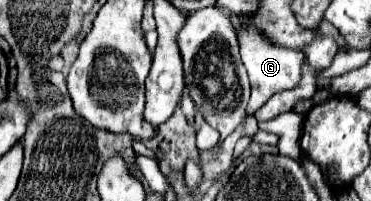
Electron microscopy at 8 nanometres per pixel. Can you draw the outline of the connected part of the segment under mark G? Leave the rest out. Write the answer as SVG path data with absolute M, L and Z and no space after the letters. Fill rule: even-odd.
M233 22L235 30L237 30L237 40L239 40L239 50L241 50L241 58L243 64L247 68L249 80L251 80L251 100L247 106L247 116L253 116L255 110L267 102L275 92L293 88L299 82L299 72L303 68L303 52L301 50L291 50L291 48L283 48L279 44L273 44L271 40L267 40L267 36L263 36L263 32L259 32L257 26L253 24L241 24L241 22Z

